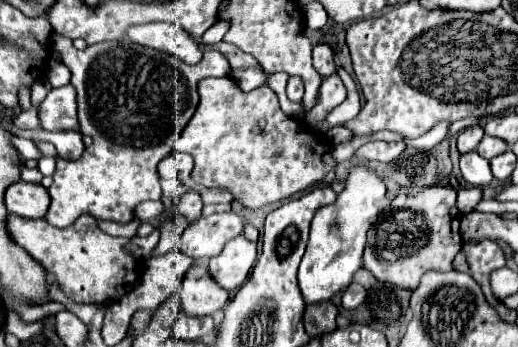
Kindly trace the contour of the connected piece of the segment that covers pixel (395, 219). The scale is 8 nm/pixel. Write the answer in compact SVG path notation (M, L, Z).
M446 186L424 188L418 194L400 194L392 204L378 216L376 224L368 230L368 242L364 250L364 268L370 270L380 282L398 284L414 290L420 278L428 270L448 272L452 270L452 258L458 254L462 240L452 226L452 214L456 222L460 212L454 206L456 190Z

